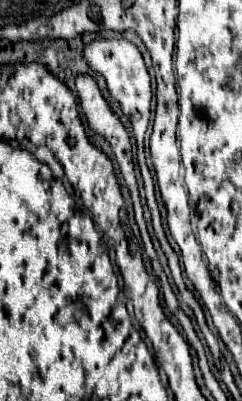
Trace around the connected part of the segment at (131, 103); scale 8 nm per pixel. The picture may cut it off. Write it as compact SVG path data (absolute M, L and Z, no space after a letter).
M107 38L107 40L93 40L91 44L85 46L83 50L83 60L87 62L87 66L91 68L91 72L99 72L105 82L107 82L107 88L109 88L109 94L111 98L119 104L121 112L129 118L131 126L133 126L133 134L135 134L135 140L137 140L137 150L139 150L139 156L137 156L137 162L139 162L139 170L141 170L141 176L143 176L143 182L145 182L145 194L147 194L147 206L149 206L149 212L151 212L151 220L153 220L153 230L155 230L155 236L169 260L169 268L171 268L171 276L179 288L179 294L183 298L183 302L193 310L195 314L195 320L199 324L199 330L203 332L205 336L205 342L211 350L211 356L213 358L221 358L221 350L219 350L219 342L217 338L213 336L213 332L209 330L207 322L205 322L205 314L199 306L199 302L195 300L195 296L187 290L183 278L181 278L181 268L179 268L179 260L175 256L175 252L171 250L167 238L165 238L165 232L163 232L163 226L161 226L161 214L159 214L159 208L157 208L157 202L155 202L155 194L153 194L153 180L151 180L151 174L146 163L144 138L147 132L147 124L149 124L149 108L151 108L151 86L149 86L149 74L147 74L147 68L145 68L145 62L143 62L143 56L141 52L137 50L135 44L127 42L127 40L121 40L121 38Z

